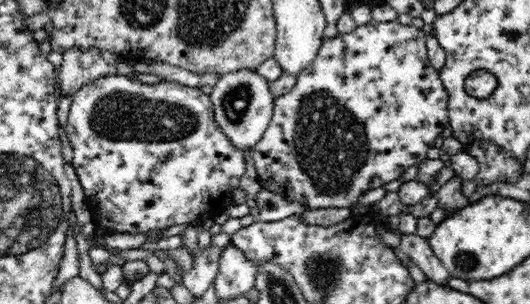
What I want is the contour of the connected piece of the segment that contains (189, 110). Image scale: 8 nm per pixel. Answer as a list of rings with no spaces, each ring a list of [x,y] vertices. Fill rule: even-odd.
[[[114,74],[97,79],[85,85],[73,97],[71,110],[68,114],[68,122],[65,125],[67,139],[73,147],[72,166],[84,191],[84,199],[91,212],[95,225],[105,232],[121,233],[149,233],[153,229],[165,229],[171,225],[183,225],[183,223],[196,224],[208,215],[214,215],[221,211],[235,188],[239,185],[239,179],[245,175],[245,158],[243,151],[233,146],[223,130],[215,121],[213,115],[213,102],[210,96],[203,94],[201,90],[193,87],[185,87],[175,82],[162,82],[155,85],[145,85],[138,81],[130,80],[125,76]]]

